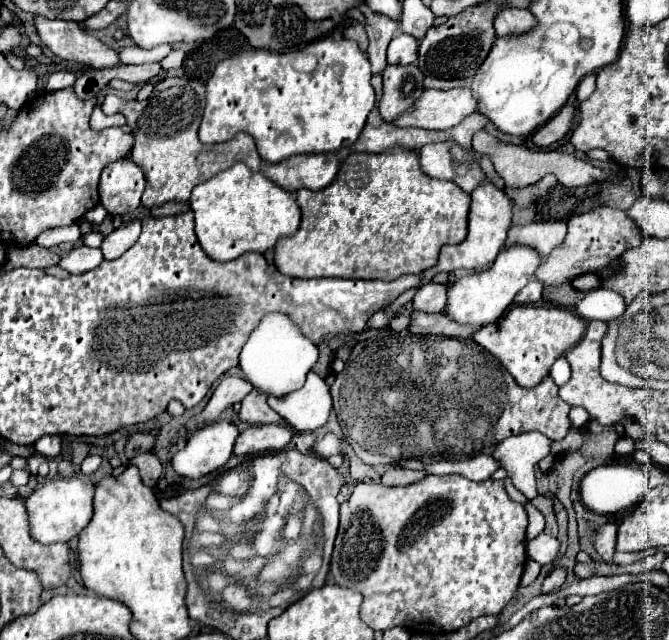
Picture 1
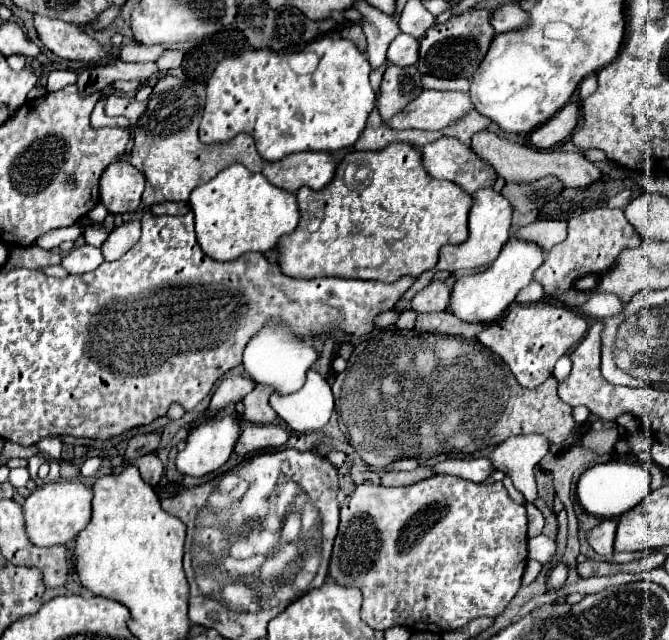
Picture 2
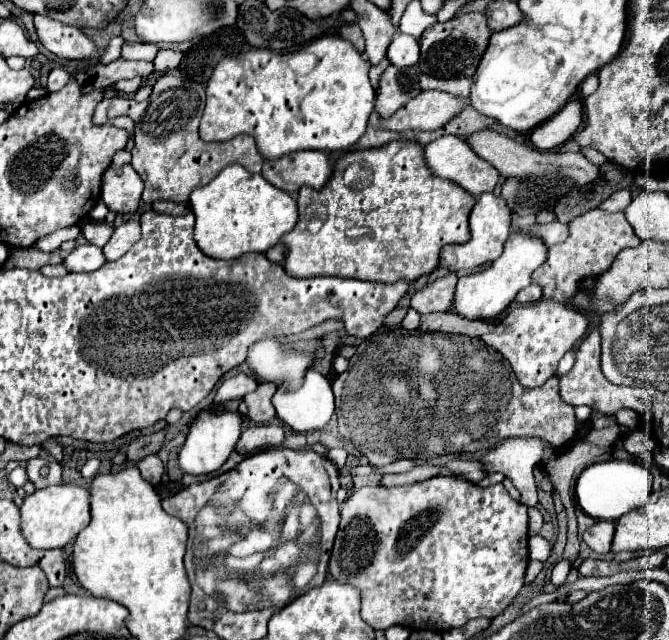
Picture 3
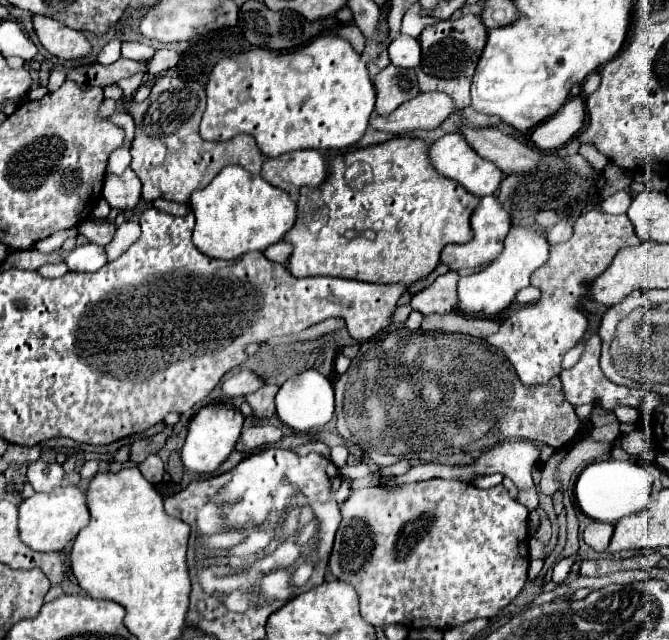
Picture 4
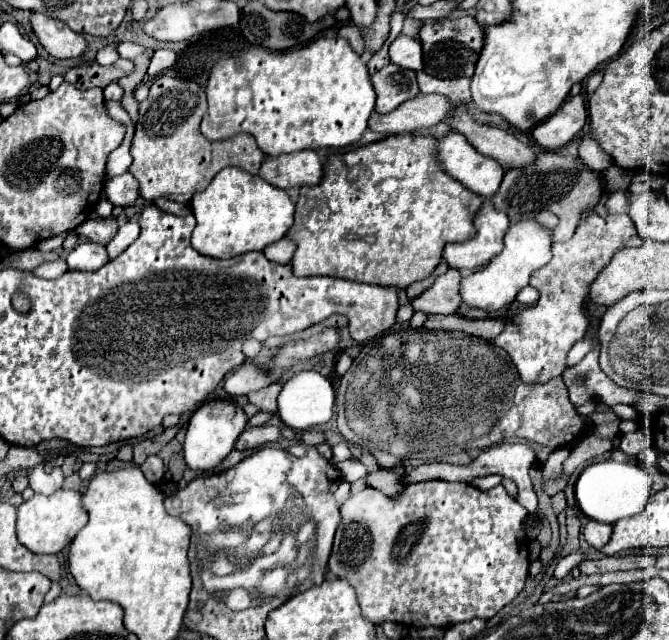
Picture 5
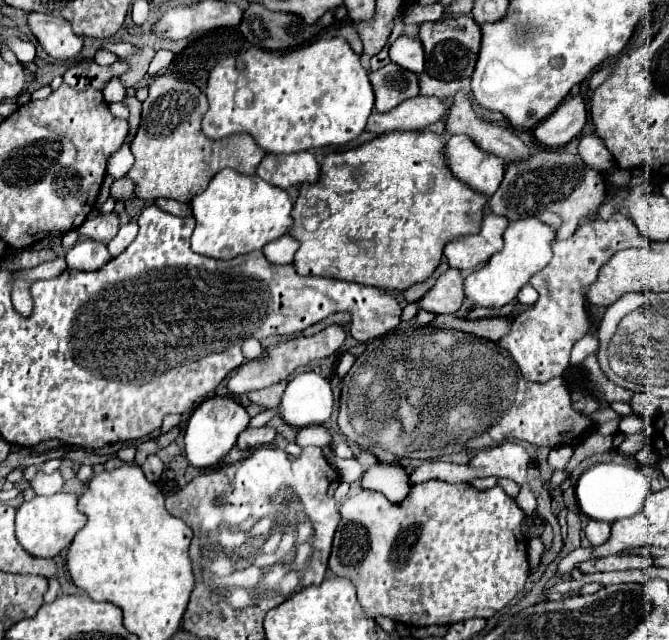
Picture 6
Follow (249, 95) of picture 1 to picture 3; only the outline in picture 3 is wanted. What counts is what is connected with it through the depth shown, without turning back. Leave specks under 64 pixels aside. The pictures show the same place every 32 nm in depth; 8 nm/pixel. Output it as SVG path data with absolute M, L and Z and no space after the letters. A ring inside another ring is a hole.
M320 36L306 46L306 52L316 56L316 66L308 74L294 72L288 64L288 54L266 48L252 48L236 58L222 58L206 84L208 100L200 122L200 138L204 142L224 142L238 134L252 134L260 154L268 160L298 150L342 150L354 146L366 132L368 116L374 110L376 92L368 80L370 64L348 40L338 36Z

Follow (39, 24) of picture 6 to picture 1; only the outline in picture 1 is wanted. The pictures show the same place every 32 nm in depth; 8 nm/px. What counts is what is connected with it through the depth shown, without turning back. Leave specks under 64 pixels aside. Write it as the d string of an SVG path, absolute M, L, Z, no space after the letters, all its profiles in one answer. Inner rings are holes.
M34 18L40 40L60 58L88 64L92 68L112 68L120 62L116 50L102 44L98 38L86 34L76 22Z

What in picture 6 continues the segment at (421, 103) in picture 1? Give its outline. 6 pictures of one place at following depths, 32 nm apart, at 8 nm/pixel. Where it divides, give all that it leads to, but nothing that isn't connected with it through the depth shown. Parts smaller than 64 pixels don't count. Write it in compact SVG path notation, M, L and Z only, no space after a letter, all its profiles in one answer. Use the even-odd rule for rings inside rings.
M416 96L410 100L400 102L390 112L372 112L366 130L384 134L392 130L424 130L436 120L444 118L448 112L448 106L444 106L438 98L428 96Z

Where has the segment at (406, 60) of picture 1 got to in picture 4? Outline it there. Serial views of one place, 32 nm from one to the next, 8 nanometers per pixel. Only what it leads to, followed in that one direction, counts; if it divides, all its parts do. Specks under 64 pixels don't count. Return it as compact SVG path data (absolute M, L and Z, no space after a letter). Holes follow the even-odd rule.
M398 34L390 46L390 60L394 66L400 68L418 68L420 66L420 42L412 36L406 34Z

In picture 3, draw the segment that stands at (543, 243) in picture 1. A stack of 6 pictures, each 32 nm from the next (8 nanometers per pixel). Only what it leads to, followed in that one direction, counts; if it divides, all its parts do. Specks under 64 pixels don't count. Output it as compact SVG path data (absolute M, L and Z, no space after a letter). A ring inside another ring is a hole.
M554 222L550 226L532 226L532 234L540 236L546 242L546 246L552 246L552 244L564 242L568 238L568 224Z

